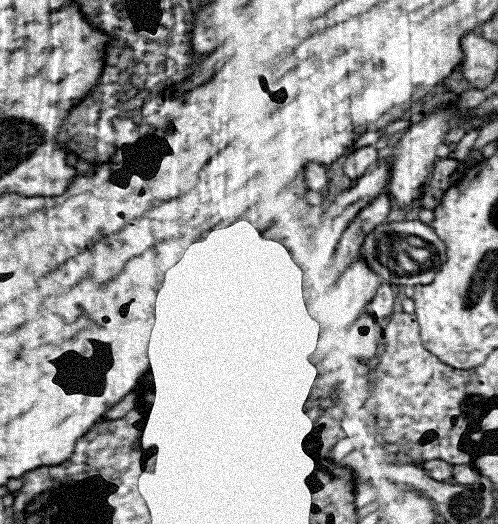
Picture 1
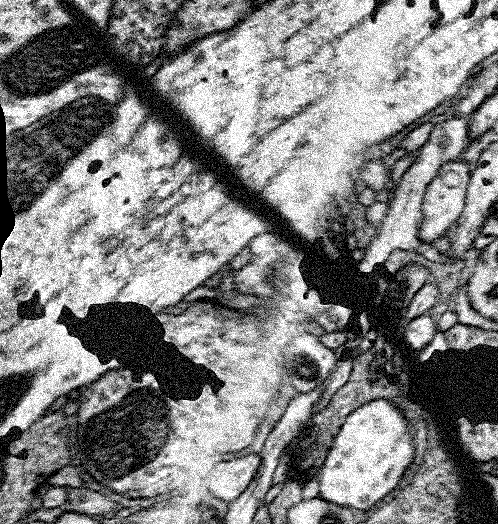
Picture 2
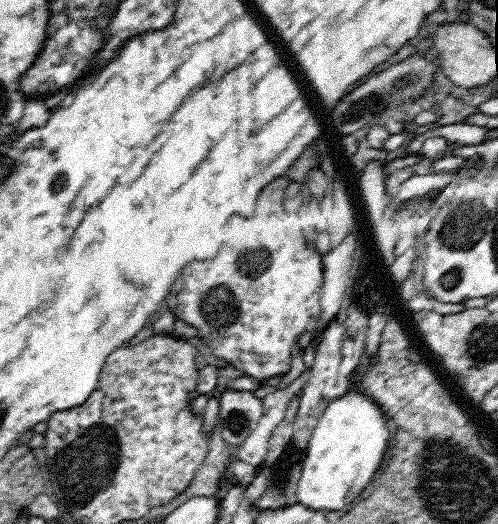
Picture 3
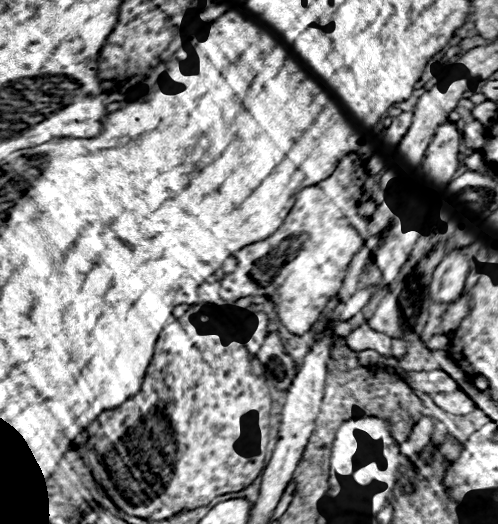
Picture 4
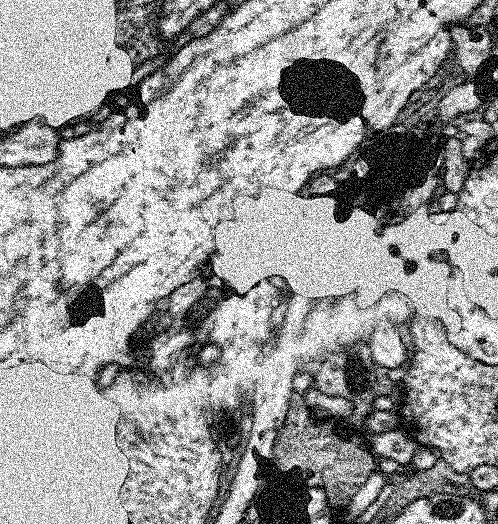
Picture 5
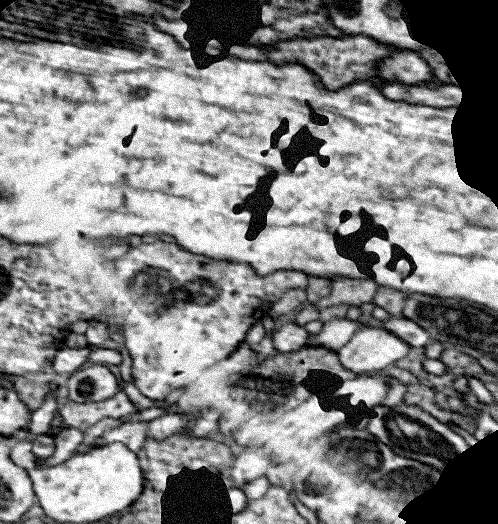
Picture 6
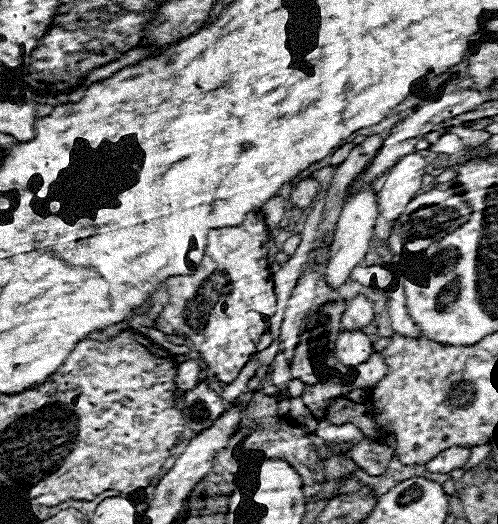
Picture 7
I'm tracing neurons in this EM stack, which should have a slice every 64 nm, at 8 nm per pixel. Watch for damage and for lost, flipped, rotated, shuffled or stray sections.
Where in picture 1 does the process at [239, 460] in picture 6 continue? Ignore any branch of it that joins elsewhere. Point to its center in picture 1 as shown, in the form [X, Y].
[363, 341]

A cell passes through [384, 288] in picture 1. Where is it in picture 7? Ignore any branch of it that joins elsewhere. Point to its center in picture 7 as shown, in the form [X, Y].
[360, 313]

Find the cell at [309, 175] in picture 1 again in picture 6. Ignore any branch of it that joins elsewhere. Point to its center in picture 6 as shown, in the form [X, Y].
[305, 316]

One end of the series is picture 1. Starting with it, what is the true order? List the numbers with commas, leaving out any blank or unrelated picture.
1, 5, 4, 7, 2, 3, 6

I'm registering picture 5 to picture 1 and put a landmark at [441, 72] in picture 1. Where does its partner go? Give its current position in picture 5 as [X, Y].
[430, 57]

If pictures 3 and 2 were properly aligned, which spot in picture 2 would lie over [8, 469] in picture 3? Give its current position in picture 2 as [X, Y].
[39, 431]

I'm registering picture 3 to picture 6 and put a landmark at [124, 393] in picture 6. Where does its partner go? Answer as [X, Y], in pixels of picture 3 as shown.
[268, 397]

